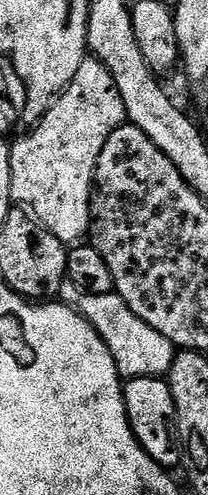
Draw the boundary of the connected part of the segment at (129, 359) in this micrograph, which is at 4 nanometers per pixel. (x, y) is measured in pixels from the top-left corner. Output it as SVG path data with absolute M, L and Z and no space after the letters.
M64 280L63 285L59 288L58 300L64 305L75 308L101 335L105 347L109 347L109 351L117 363L120 378L166 378L177 352L174 343L165 339L165 335L161 335L161 331L153 331L153 327L149 327L149 323L145 323L145 319L137 319L137 315L133 315L133 311L129 311L125 299L121 299L118 293L114 291L105 295L82 293L74 283Z

